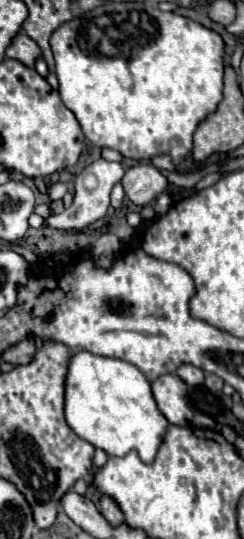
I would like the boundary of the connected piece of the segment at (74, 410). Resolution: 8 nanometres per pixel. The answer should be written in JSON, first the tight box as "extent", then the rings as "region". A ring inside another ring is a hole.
{"extent":[65,352,169,464],"region":[[[79,352],[71,356],[69,360],[69,372],[67,372],[67,384],[65,384],[65,418],[71,430],[95,448],[101,448],[107,452],[107,456],[123,456],[135,450],[143,462],[151,464],[159,452],[161,442],[165,440],[165,434],[169,430],[169,420],[161,414],[157,408],[157,402],[151,394],[151,384],[141,374],[141,370],[125,360],[119,358],[105,358],[91,352]]]}

